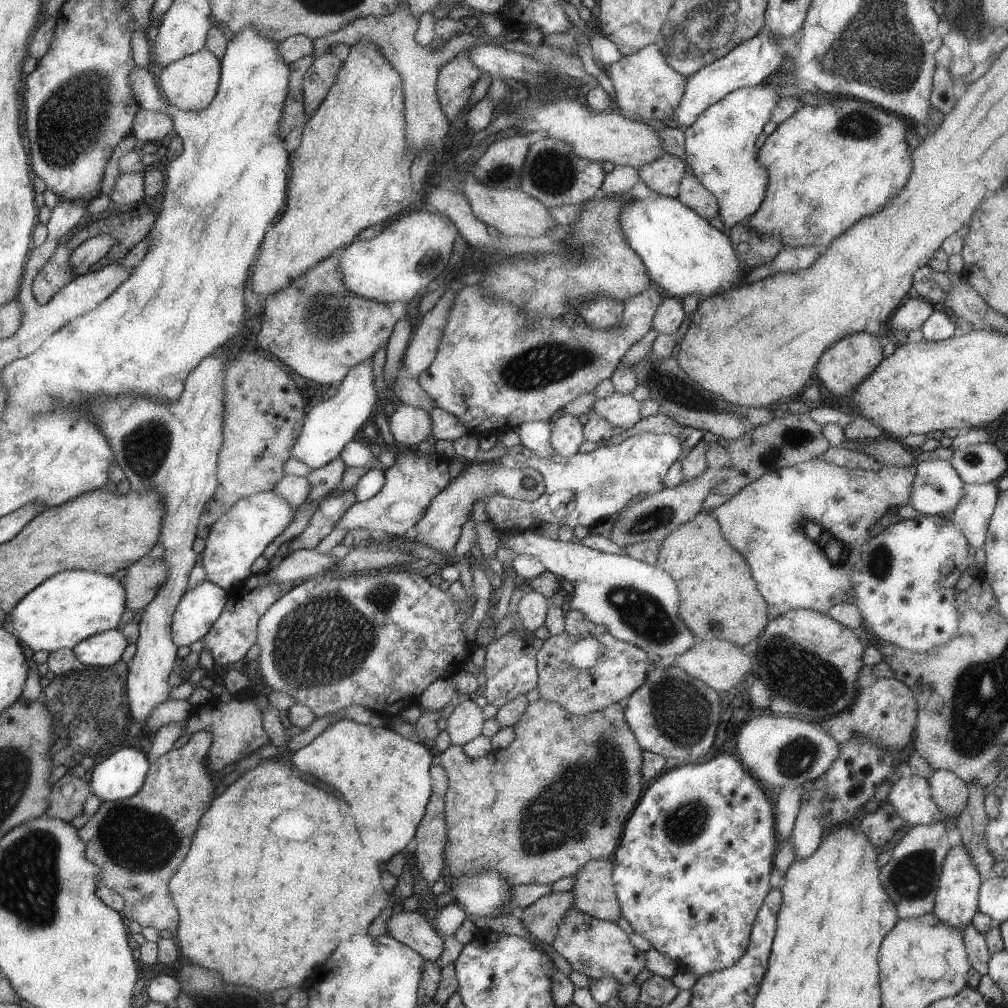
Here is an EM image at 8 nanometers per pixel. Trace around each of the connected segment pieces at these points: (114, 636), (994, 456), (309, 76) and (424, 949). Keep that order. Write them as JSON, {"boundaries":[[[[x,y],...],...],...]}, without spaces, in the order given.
{"boundaries":[[[[111,629],[85,639],[74,648],[74,651],[84,666],[109,668],[121,660],[125,646],[127,637],[124,630]]],[[[992,443],[961,445],[951,455],[949,464],[961,482],[975,484],[995,483],[995,478],[1007,468],[1005,456]]],[[[331,52],[314,58],[301,80],[301,92],[304,93],[304,111],[307,117],[313,116],[331,86],[336,82],[342,62]]],[[[401,910],[391,914],[385,927],[385,935],[420,953],[425,962],[436,961],[441,956],[445,938],[435,934],[430,923],[419,912]]]]}

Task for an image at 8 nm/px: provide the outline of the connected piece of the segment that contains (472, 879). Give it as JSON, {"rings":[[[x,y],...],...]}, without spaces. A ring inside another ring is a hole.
{"rings":[[[493,872],[461,876],[451,887],[455,890],[457,906],[467,916],[495,917],[499,908],[511,900],[511,884]]]}

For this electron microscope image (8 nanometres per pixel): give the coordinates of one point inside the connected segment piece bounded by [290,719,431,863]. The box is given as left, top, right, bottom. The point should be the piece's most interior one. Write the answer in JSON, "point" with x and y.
{"point":[385,775]}

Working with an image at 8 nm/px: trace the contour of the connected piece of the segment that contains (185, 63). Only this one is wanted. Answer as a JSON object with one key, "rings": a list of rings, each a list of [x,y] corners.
{"rings":[[[205,47],[156,71],[158,90],[165,102],[183,112],[197,112],[207,107],[220,84],[220,59]]]}

